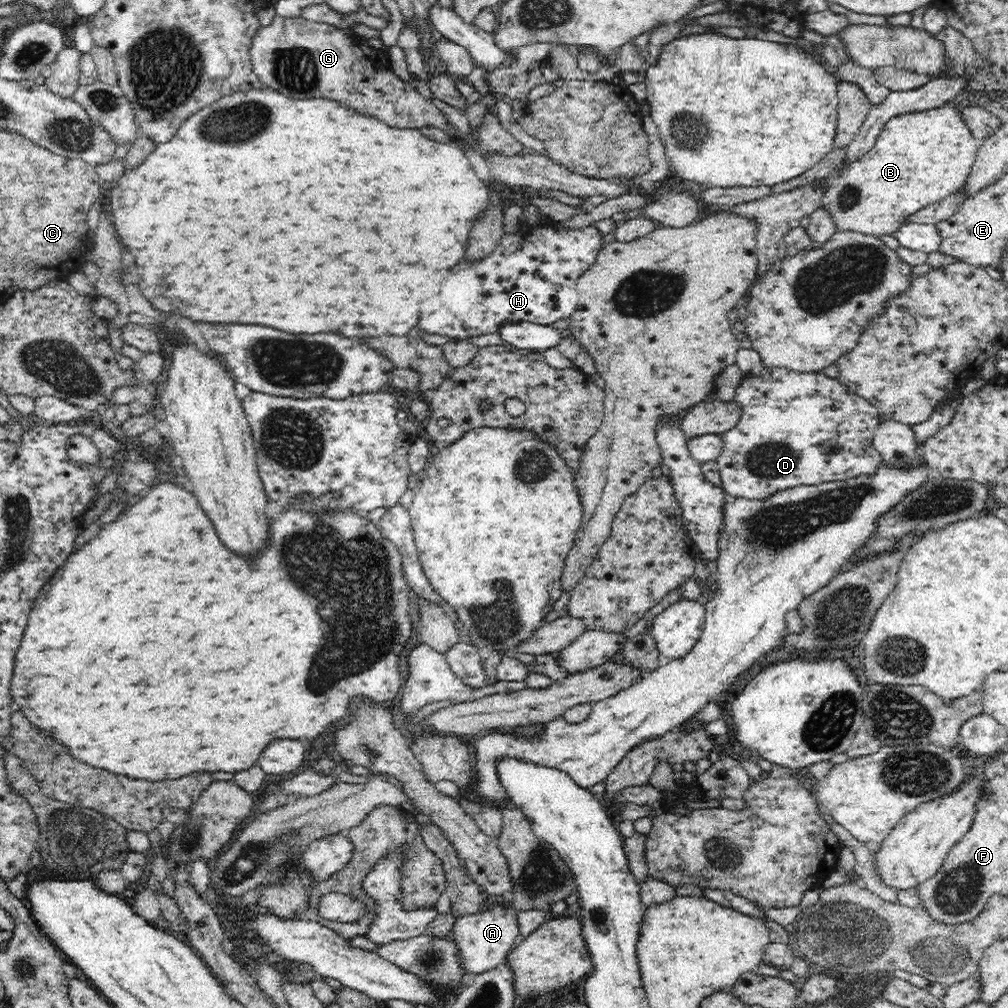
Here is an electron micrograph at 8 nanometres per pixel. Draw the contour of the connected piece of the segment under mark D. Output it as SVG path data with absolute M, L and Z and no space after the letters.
M764 365L762 372L758 376L744 374L743 379L734 390L734 398L731 400L739 410L736 422L722 433L724 437L724 452L716 458L716 466L721 474L723 490L732 497L747 498L750 500L763 499L769 494L774 494L779 490L790 489L798 486L818 486L826 482L844 482L858 477L874 477L880 470L881 458L873 446L874 434L885 419L881 410L874 403L854 392L846 383L840 379L832 378L828 374L820 371L795 371L786 367L773 367Z

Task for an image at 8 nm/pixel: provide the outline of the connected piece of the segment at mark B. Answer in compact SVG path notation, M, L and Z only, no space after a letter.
M953 103L926 112L891 118L875 143L864 154L843 163L830 177L820 211L829 216L837 231L855 231L874 237L894 236L922 208L946 198L962 186L973 168L978 148L963 125Z

